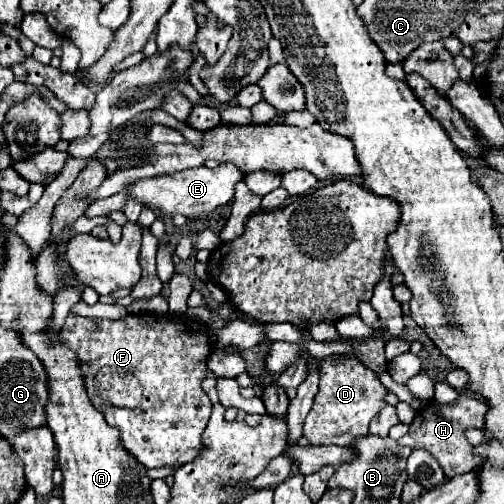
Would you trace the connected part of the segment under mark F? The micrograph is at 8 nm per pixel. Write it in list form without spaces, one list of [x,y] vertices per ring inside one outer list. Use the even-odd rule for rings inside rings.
[[[154,313],[128,315],[118,321],[70,315],[64,325],[68,327],[60,331],[60,341],[78,355],[80,369],[86,371],[84,387],[88,397],[92,405],[104,413],[106,423],[120,431],[122,447],[146,469],[176,467],[194,461],[204,449],[202,433],[212,409],[208,395],[200,387],[202,379],[208,375],[208,357],[212,353],[208,327],[194,321],[194,329],[184,329],[172,317]]]

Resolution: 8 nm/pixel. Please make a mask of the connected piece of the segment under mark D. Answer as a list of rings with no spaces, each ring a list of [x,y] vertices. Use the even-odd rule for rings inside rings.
[[[328,355],[318,361],[320,389],[304,423],[304,437],[310,445],[352,445],[356,439],[368,435],[370,421],[384,409],[388,389],[380,383],[376,373],[352,355]]]

